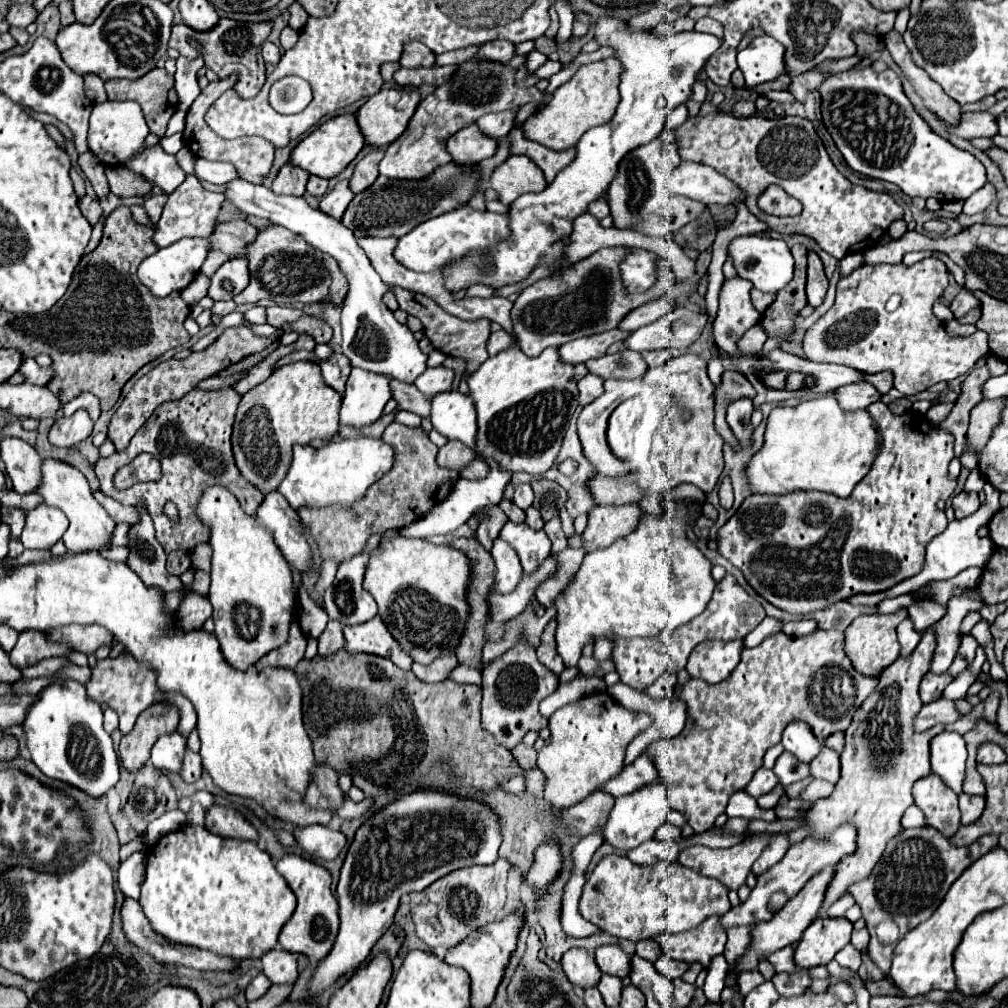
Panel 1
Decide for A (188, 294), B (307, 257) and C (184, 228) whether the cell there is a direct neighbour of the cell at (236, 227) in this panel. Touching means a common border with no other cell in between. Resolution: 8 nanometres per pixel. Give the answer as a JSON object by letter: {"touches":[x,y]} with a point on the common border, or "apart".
{"A":"apart","B":{"touches":[249,242]},"C":{"touches":[213,230]}}

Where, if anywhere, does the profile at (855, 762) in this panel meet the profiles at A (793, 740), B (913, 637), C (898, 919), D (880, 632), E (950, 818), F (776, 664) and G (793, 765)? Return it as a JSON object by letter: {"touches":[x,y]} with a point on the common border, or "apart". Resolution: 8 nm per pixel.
{"A":"apart","B":{"touches":[914,649]},"C":{"touches":[877,861]},"D":{"touches":[887,666]},"E":{"touches":[912,787]},"F":{"touches":[862,703]},"G":"apart"}

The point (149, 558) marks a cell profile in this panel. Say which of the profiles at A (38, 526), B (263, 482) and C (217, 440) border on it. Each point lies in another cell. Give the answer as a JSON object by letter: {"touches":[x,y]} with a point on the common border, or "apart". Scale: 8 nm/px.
{"A":"apart","B":"apart","C":{"touches":[152,523]}}

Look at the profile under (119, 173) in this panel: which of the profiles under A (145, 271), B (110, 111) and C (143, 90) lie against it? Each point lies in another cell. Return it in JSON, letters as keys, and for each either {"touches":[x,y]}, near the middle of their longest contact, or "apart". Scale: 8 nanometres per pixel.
{"A":"apart","B":{"touches":[133,173]},"C":"apart"}

